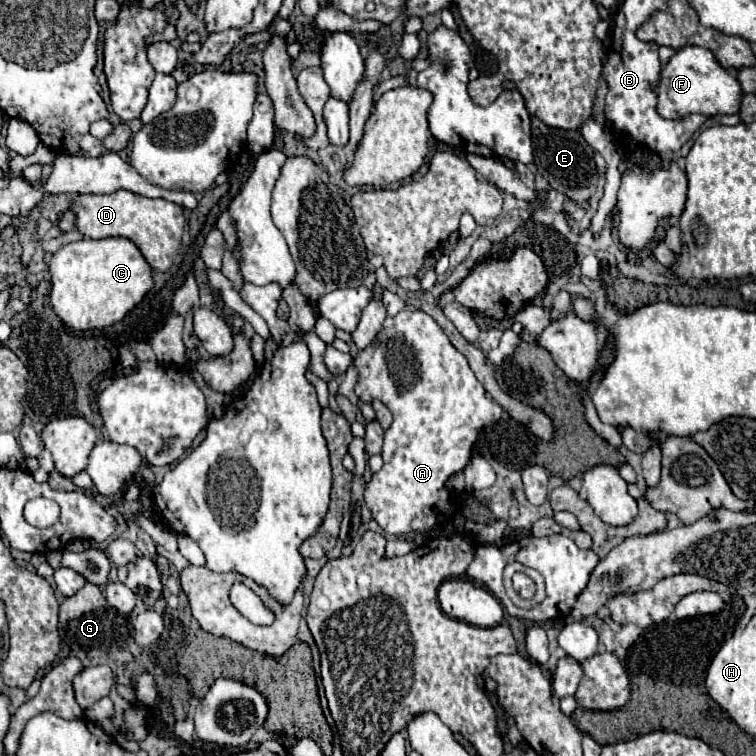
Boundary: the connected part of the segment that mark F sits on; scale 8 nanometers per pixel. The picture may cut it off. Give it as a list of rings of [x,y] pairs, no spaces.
[[[687,45],[675,51],[663,71],[659,73],[659,83],[655,83],[657,111],[665,119],[683,119],[691,113],[701,113],[705,117],[713,115],[735,115],[741,103],[739,81],[729,75],[713,57],[711,51]]]

